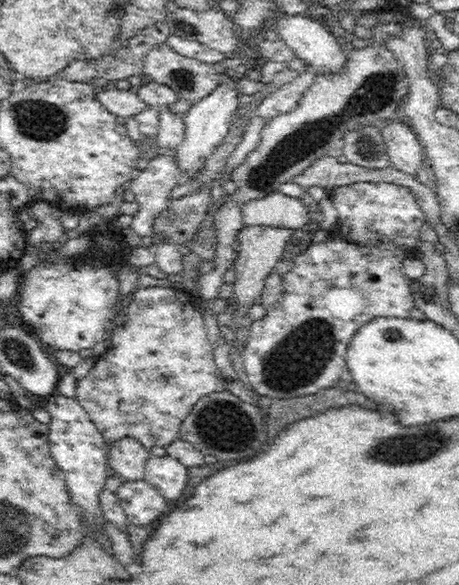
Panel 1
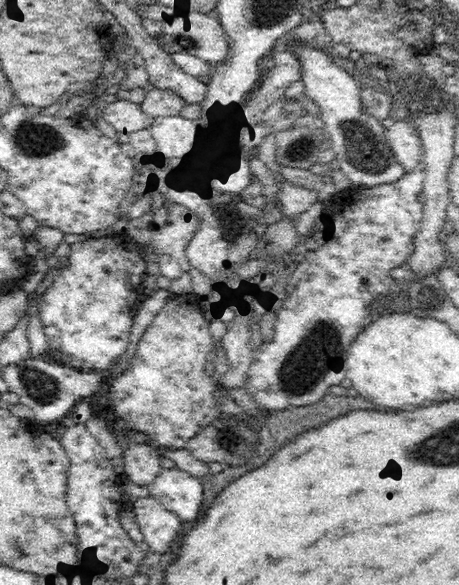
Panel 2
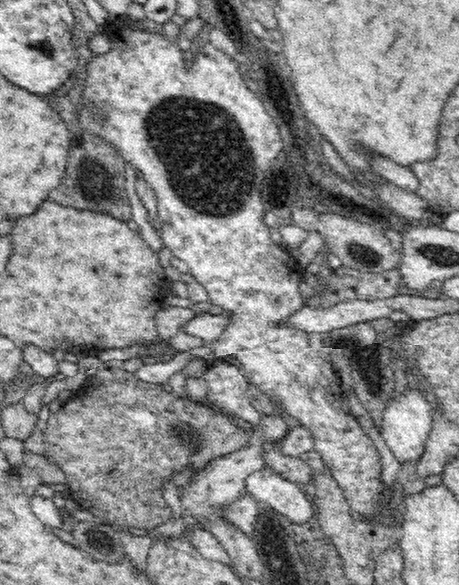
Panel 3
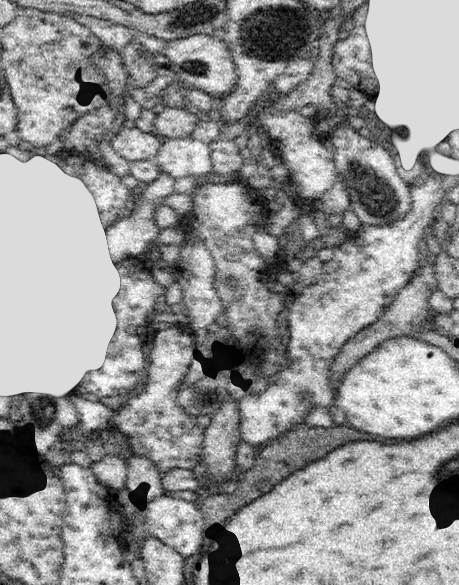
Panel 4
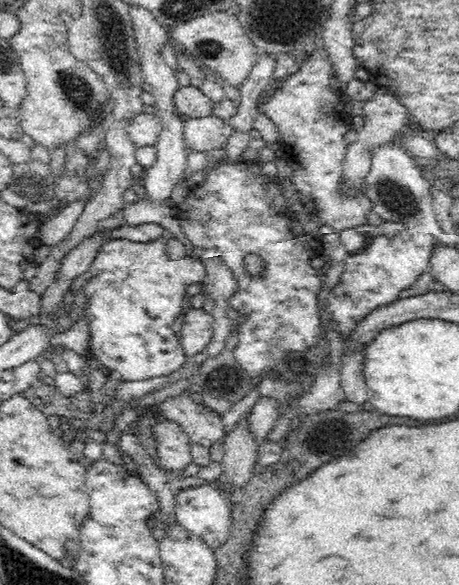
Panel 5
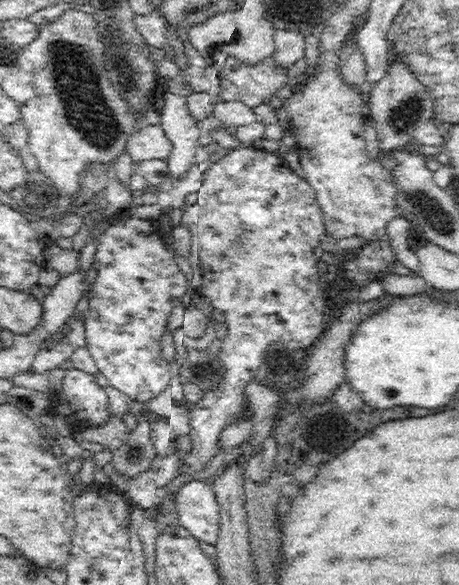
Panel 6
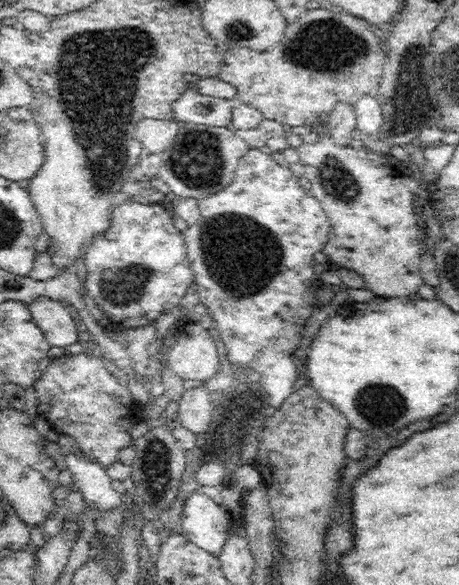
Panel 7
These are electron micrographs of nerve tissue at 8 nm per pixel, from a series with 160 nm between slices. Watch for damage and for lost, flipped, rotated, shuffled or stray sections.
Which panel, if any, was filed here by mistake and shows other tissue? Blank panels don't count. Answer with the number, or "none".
3

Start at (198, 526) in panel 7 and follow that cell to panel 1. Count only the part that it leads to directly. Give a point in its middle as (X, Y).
(169, 477)

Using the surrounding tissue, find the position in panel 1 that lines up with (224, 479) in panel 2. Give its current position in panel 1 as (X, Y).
(216, 468)

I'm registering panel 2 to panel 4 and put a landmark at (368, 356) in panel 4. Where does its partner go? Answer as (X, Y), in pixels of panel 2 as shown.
(371, 327)

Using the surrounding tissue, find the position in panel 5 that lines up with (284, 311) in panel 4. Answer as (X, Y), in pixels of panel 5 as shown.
(308, 293)

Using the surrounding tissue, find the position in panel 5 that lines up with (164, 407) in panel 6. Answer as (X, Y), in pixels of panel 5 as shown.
(175, 397)

